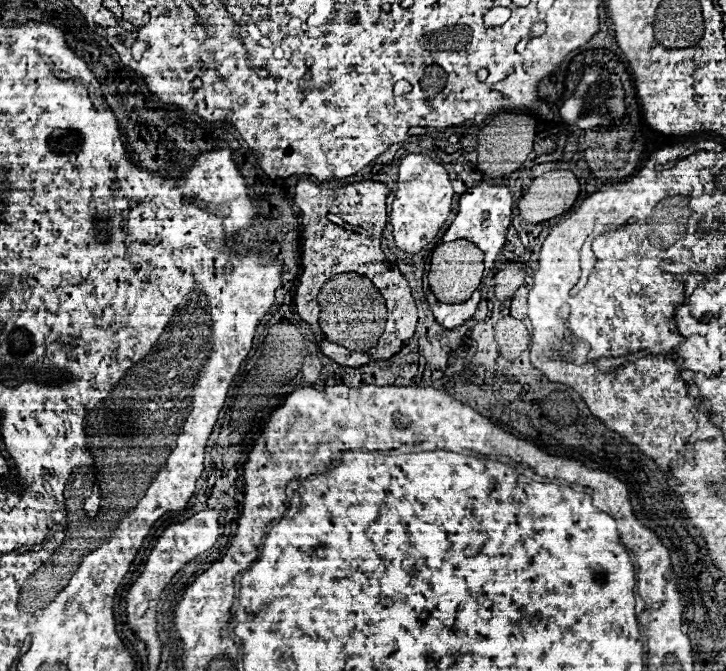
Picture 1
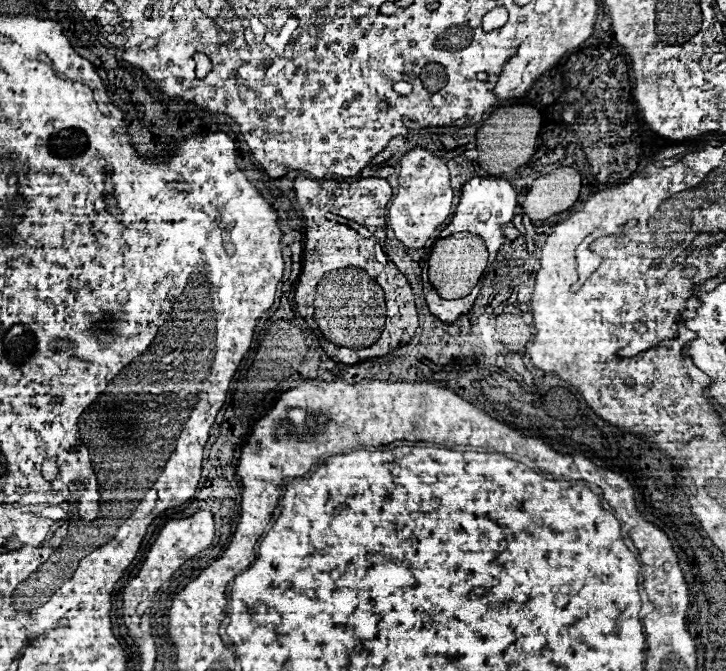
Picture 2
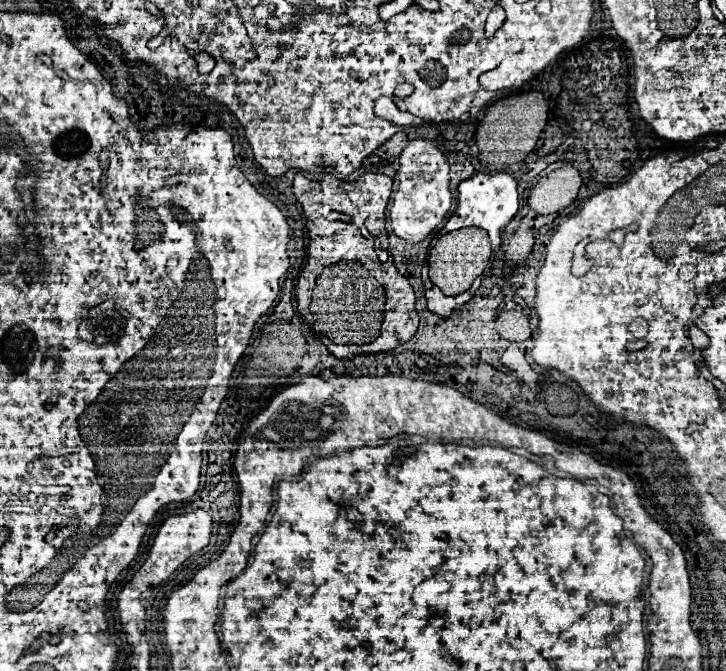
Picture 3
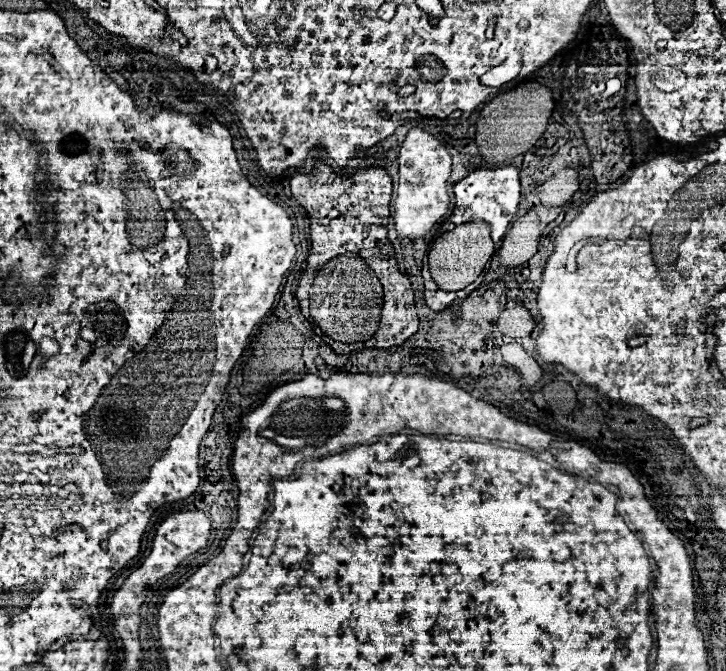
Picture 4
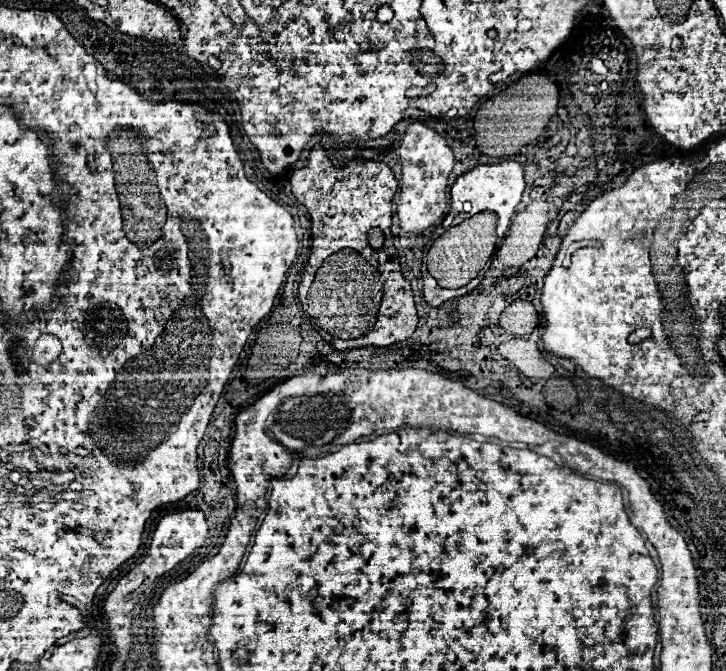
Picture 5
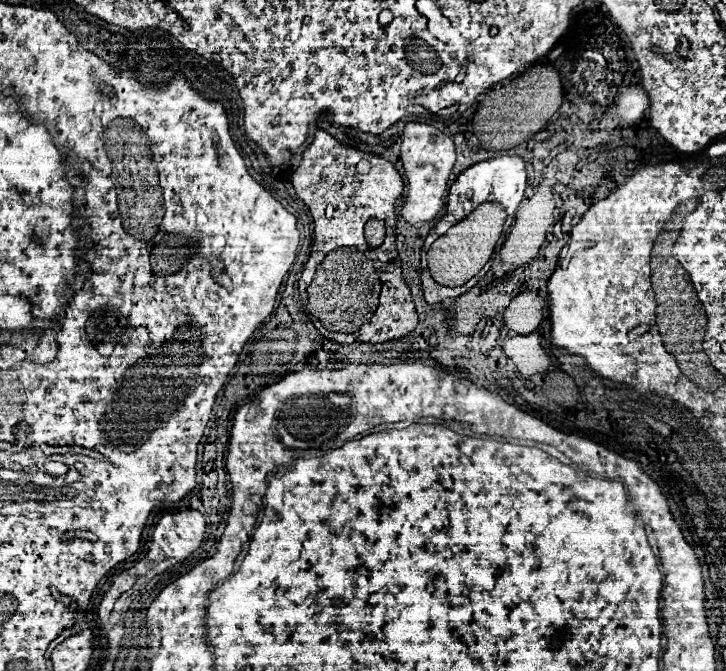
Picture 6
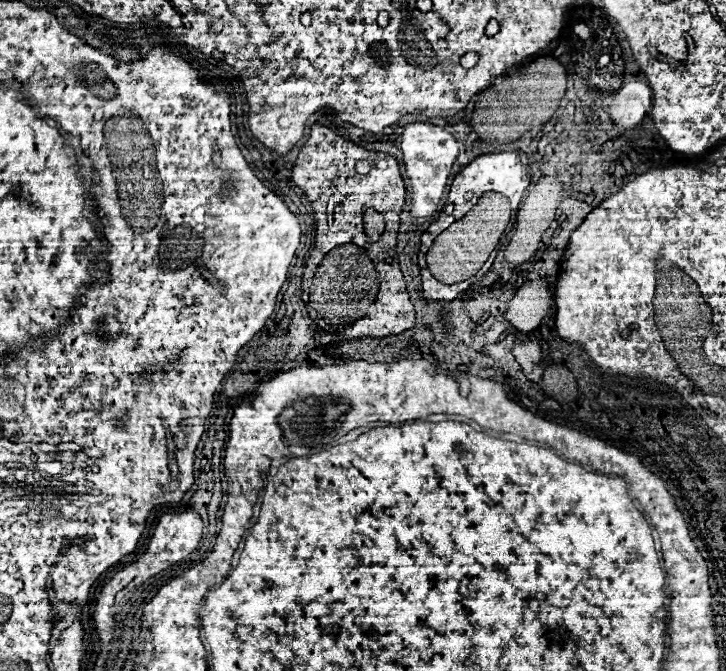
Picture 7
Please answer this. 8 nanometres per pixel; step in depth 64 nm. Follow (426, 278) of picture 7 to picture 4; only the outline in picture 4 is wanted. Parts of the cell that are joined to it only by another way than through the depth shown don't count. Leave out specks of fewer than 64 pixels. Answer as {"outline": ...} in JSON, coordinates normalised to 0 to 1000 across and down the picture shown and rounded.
{"outline":[[[590,417],[590,420],[587,420],[587,432],[584,432],[584,444],[587,444],[587,453],[590,453],[595,462],[598,462],[598,453],[614,453],[614,459],[617,459],[628,444],[634,444],[634,447],[645,444],[647,435],[653,435],[658,426],[661,426],[661,417],[650,420],[650,423],[647,423],[642,432],[636,432],[636,435],[612,435],[612,432],[606,432],[595,417]]]}

